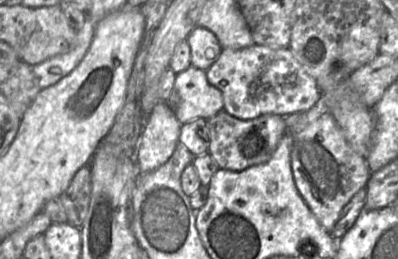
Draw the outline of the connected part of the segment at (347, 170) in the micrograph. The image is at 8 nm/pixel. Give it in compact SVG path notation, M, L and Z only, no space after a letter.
M322 93L308 111L285 117L286 132L292 137L290 153L295 185L303 200L322 227L330 233L344 206L361 189L366 187L371 171L365 157L355 152L342 130L322 102Z

